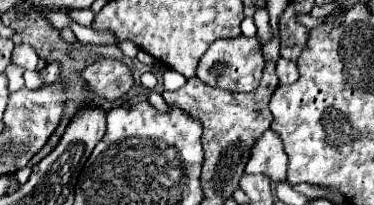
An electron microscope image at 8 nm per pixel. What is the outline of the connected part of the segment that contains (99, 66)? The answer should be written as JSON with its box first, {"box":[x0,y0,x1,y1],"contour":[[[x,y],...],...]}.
{"box":[83,59,133,101],"contour":[[[99,59],[83,71],[83,77],[95,95],[115,101],[133,87],[131,69],[115,59]]]}

